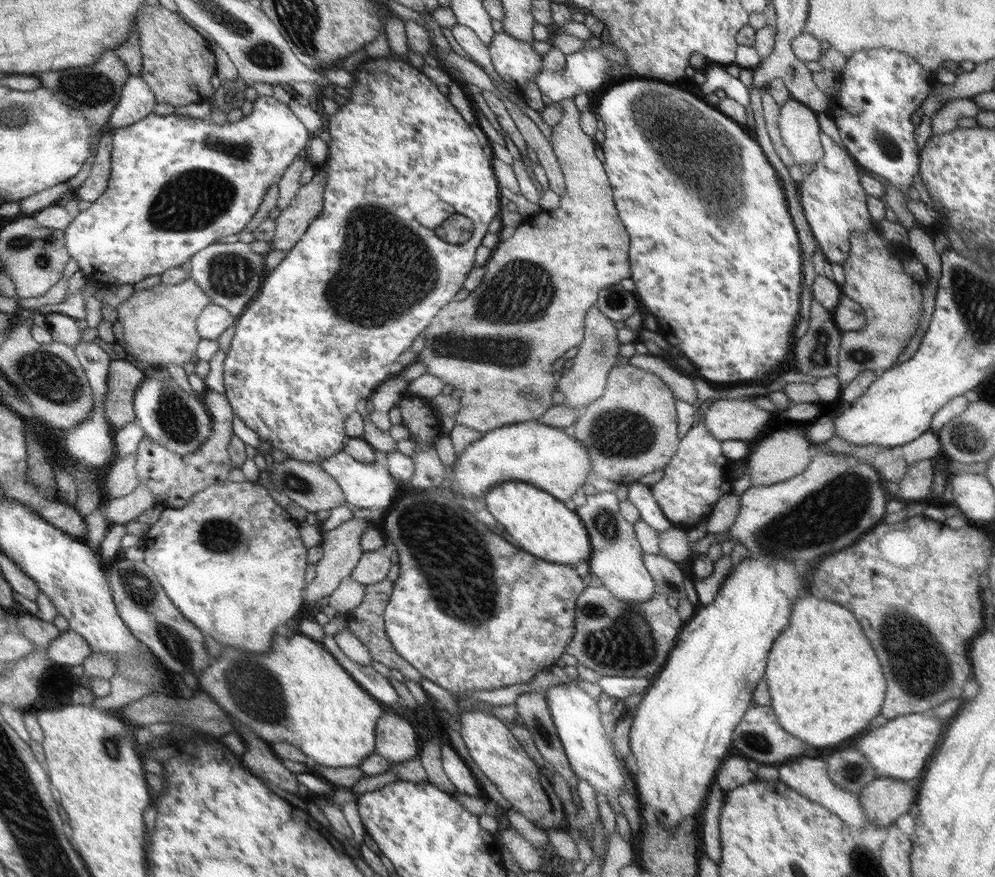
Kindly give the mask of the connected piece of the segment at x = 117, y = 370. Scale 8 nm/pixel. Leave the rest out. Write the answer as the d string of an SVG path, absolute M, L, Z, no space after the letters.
M125 358L111 361L104 408L106 419L111 423L115 433L135 420L134 390L138 388L143 377L143 371L133 367Z

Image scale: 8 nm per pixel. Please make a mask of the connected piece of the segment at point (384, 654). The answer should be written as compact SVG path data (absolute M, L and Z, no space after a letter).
M387 579L374 585L365 586L365 594L361 603L351 612L347 613L347 631L355 638L358 638L359 642L367 648L372 660L383 664L383 666L387 666L389 669L395 668L405 679L417 683L421 674L406 659L394 651L394 647L391 646L390 639L387 638L386 631L383 627L382 614L385 612L387 602L390 600L392 589L392 582Z

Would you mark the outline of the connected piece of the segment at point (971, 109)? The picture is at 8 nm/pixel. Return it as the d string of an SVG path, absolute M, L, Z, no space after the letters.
M969 99L948 100L931 116L931 136L947 134L957 129L957 119L975 119L978 112L979 108Z

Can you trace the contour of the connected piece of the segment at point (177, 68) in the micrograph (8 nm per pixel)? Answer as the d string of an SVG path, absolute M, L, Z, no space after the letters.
M143 4L135 17L134 32L139 39L141 72L139 76L153 91L156 103L165 102L171 106L199 104L213 95L209 76L215 72L215 60L207 42L189 28L176 13L171 13L157 4L147 7Z

